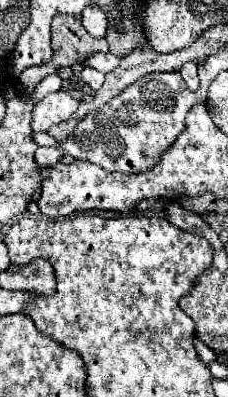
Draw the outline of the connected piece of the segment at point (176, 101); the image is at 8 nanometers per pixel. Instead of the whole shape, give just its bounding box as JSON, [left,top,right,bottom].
[31,72,209,172]

